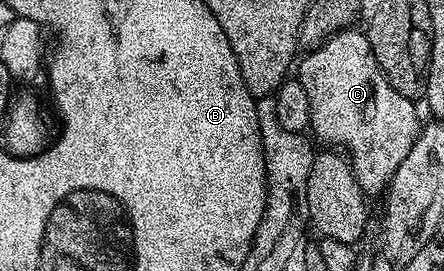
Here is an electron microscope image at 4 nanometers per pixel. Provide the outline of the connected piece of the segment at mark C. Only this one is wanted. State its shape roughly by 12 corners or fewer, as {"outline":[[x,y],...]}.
{"outline":[[363,31],[311,49],[298,79],[311,135],[369,197],[422,119]]}

